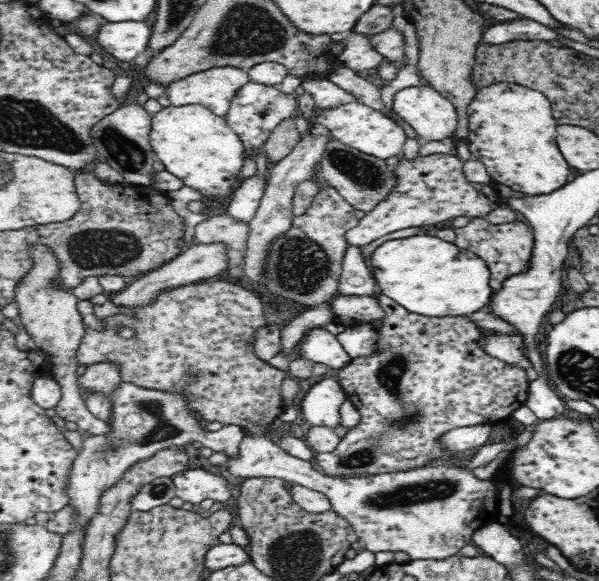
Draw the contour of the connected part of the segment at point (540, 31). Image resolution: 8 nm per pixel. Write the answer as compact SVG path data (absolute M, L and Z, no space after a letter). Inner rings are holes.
M518 17L489 27L483 34L482 41L488 45L502 44L513 40L545 40L558 43L558 35L552 28L536 20Z

